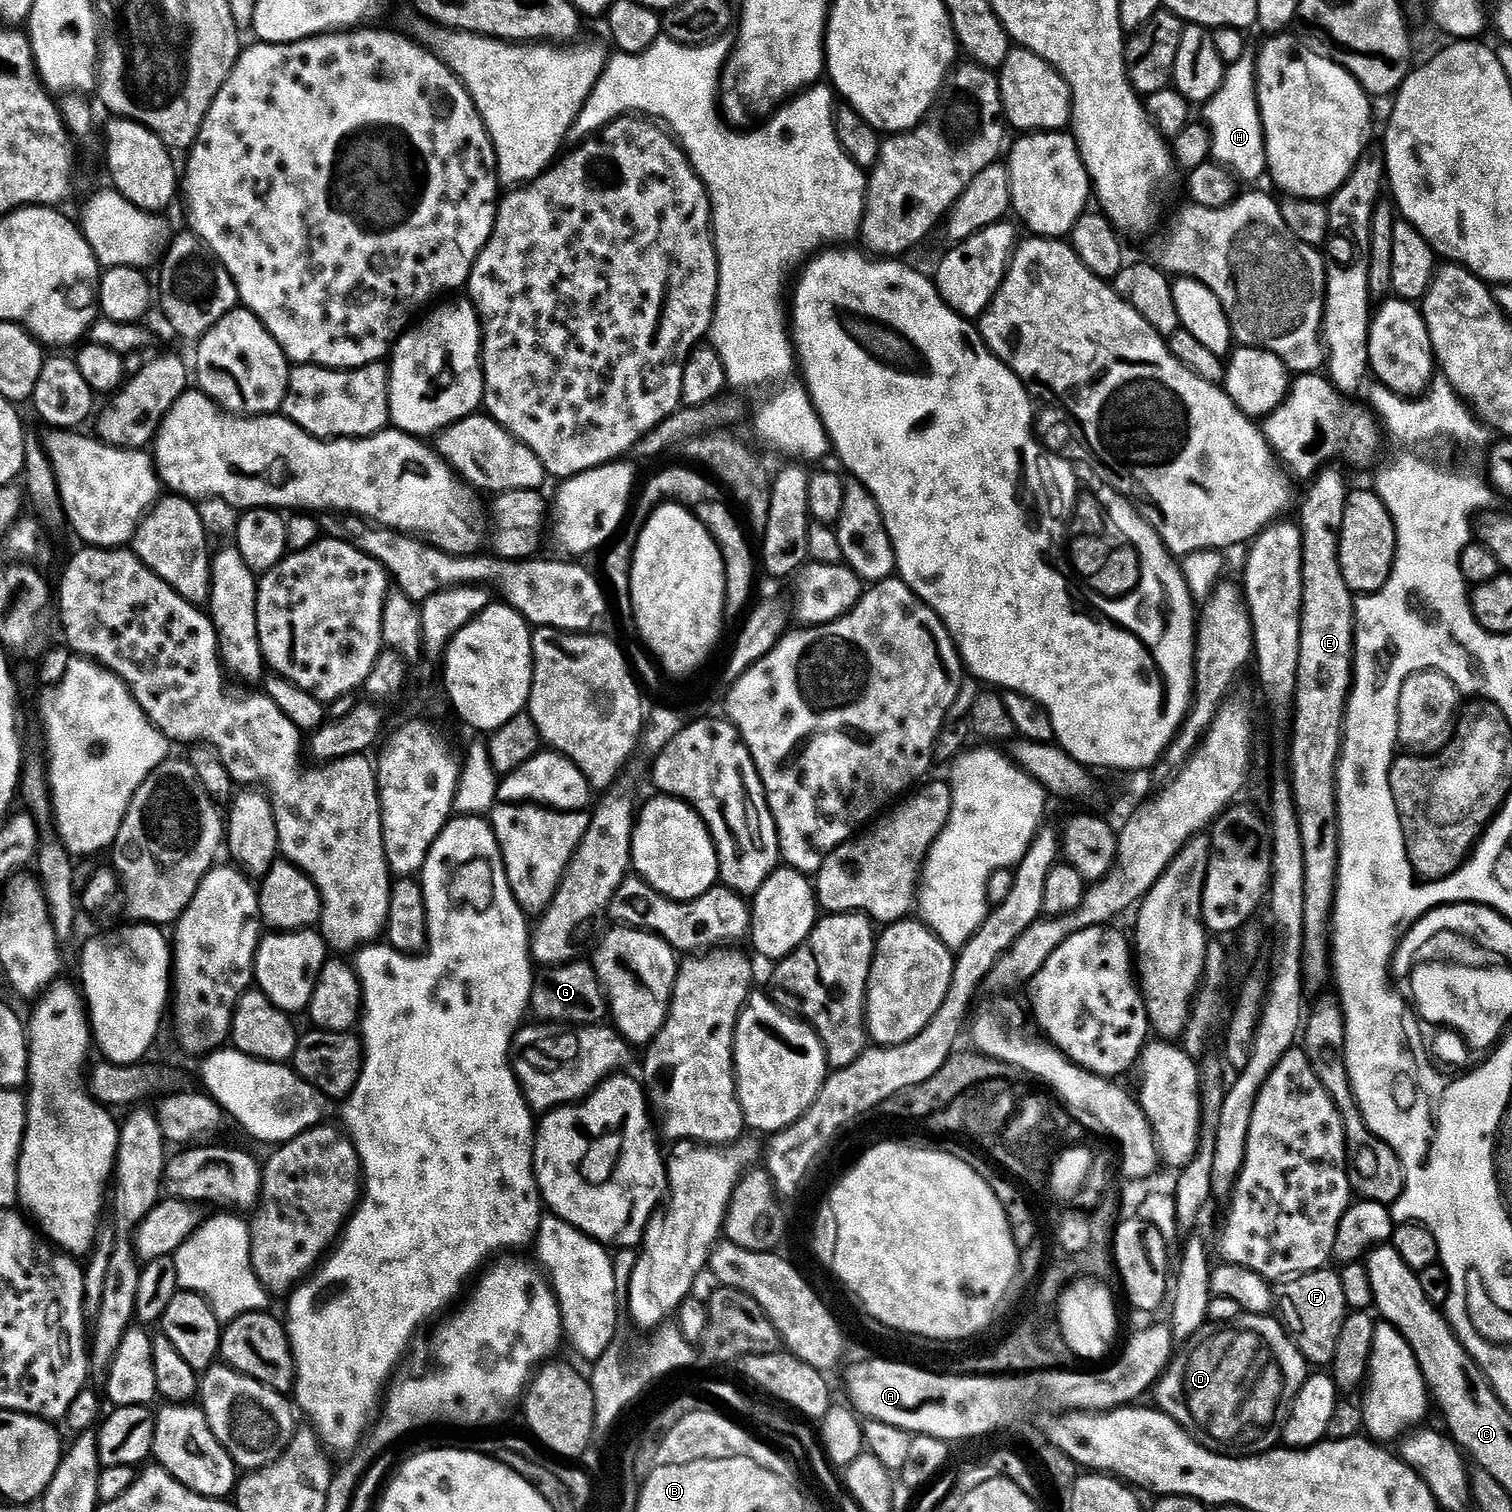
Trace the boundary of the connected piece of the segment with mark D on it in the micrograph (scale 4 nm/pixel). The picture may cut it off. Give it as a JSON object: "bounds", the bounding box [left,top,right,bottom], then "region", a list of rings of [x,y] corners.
{"bounds":[1154,1315,1310,1456],"region":[[[1241,1315],[1239,1320],[1231,1321],[1227,1324],[1209,1323],[1194,1338],[1190,1338],[1183,1345],[1184,1353],[1177,1355],[1172,1363],[1168,1365],[1168,1371],[1156,1381],[1154,1389],[1155,1407],[1165,1412],[1174,1422],[1178,1422],[1187,1432],[1197,1437],[1205,1448],[1213,1449],[1225,1456],[1261,1456],[1264,1452],[1271,1452],[1273,1448],[1281,1443],[1284,1435],[1284,1424],[1281,1420],[1262,1420],[1262,1416],[1288,1416],[1288,1410],[1292,1407],[1292,1399],[1302,1390],[1302,1386],[1310,1375],[1310,1365],[1304,1359],[1304,1355],[1298,1350],[1298,1346],[1292,1341],[1288,1331],[1284,1329],[1283,1323],[1275,1315],[1267,1316],[1249,1316]]]}

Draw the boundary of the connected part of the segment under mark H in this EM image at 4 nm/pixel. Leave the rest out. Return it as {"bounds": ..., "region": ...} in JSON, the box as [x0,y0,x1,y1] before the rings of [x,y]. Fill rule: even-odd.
{"bounds":[1201,52,1268,182],"region":[[[1244,52],[1238,62],[1225,69],[1218,94],[1201,107],[1201,119],[1212,135],[1211,159],[1229,168],[1242,182],[1256,182],[1267,173],[1268,155],[1265,152],[1264,124],[1256,92],[1257,53]]]}

